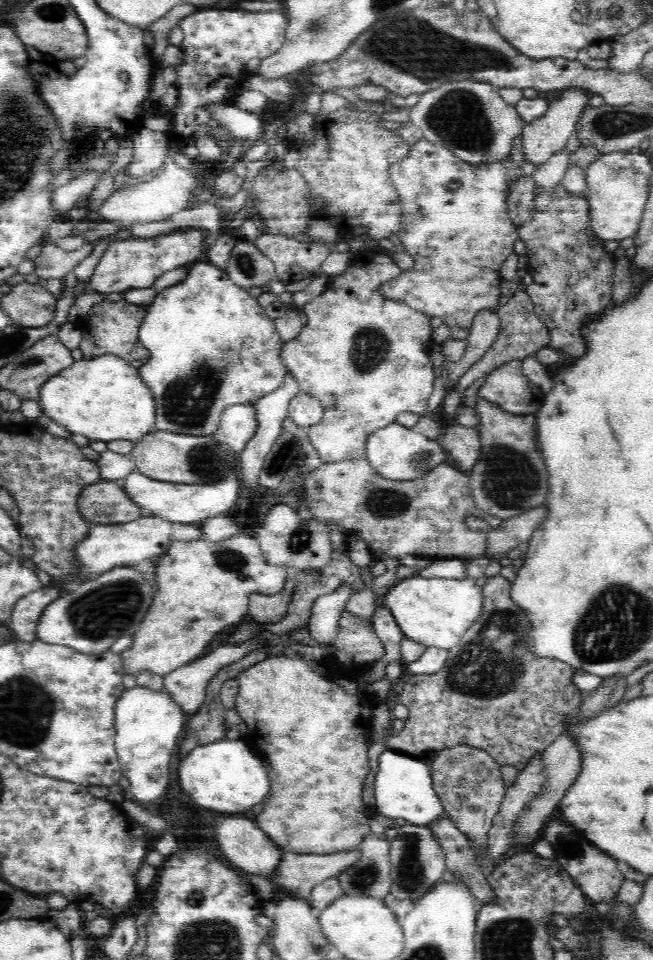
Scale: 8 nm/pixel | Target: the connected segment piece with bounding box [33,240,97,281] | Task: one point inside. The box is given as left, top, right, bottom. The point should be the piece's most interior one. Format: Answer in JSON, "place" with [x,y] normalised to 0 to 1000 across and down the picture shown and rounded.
{"place":[81,273]}

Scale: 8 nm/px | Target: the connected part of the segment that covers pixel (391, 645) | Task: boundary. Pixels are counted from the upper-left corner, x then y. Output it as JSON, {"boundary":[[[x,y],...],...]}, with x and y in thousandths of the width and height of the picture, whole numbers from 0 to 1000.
{"boundary":[[[577,628],[576,635],[568,642],[576,660],[588,669],[594,669],[594,685],[614,685],[614,669],[620,664],[609,653],[600,636],[585,628]]]}

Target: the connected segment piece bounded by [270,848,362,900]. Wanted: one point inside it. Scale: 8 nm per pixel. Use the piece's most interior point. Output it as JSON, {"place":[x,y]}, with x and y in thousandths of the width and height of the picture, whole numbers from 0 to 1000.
{"place":[455,911]}

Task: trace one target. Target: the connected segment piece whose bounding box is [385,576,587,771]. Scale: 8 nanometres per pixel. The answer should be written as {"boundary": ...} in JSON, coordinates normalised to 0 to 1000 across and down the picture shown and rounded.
{"boundary":[[[769,600],[747,601],[740,610],[738,638],[704,669],[688,675],[681,697],[666,702],[637,702],[620,706],[619,715],[609,722],[613,731],[626,740],[626,746],[613,763],[594,761],[591,779],[658,792],[677,780],[717,776],[743,781],[767,798],[781,796],[796,803],[806,800],[815,789],[830,785],[853,767],[865,763],[859,749],[890,738],[887,732],[899,721],[879,715],[876,704],[884,697],[868,690],[824,685],[813,676],[796,675],[802,667],[812,671],[809,656],[815,656],[815,648],[799,631],[783,622],[784,607]]]}

